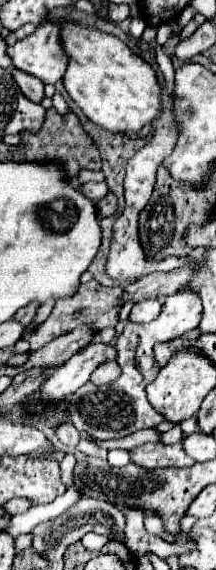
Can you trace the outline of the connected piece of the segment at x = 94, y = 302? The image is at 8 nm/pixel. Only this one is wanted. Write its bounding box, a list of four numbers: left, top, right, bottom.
[22,280,122,350]

